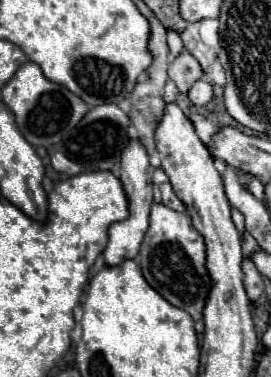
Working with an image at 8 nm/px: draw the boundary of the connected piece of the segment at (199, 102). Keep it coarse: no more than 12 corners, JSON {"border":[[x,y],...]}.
{"border":[[205,78],[191,86],[187,98],[197,108],[213,98],[213,86]]}

